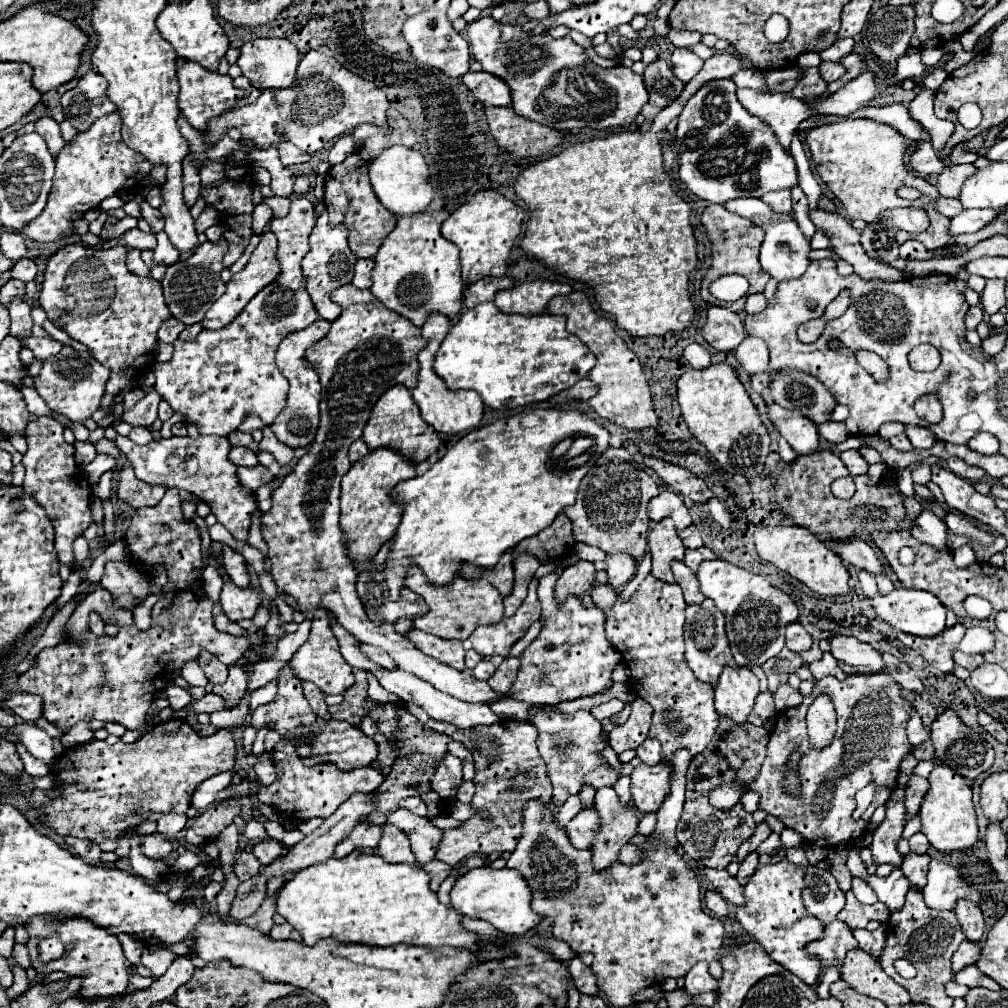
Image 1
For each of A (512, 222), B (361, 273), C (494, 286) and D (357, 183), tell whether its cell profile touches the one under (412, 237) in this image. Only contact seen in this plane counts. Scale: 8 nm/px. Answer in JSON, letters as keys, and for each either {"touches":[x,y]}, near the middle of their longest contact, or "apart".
{"A":{"touches":[456,247]},"B":{"touches":[371,273]},"C":{"touches":[462,296]},"D":{"touches":[385,238]}}

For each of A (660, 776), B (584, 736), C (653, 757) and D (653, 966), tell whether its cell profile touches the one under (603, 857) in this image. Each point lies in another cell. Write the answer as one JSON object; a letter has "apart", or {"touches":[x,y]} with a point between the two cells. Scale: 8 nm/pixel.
{"A":{"touches":[636,810]},"B":{"touches":[605,786]},"C":"apart","D":{"touches":[592,864]}}

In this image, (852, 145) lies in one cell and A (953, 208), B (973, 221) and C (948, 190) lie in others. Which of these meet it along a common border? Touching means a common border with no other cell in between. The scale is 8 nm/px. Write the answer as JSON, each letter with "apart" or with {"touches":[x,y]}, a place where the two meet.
{"A":{"touches":[940,212]},"B":{"touches":[948,230]},"C":{"touches":[937,190]}}

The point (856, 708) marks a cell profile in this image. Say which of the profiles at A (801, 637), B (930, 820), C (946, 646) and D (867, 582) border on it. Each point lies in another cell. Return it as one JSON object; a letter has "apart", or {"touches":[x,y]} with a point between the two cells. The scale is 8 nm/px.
{"A":"apart","B":"apart","C":"apart","D":"apart"}

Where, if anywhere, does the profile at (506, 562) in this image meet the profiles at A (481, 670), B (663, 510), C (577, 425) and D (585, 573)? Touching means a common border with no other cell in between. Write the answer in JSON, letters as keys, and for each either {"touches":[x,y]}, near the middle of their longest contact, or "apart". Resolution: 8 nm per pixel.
{"A":"apart","B":"apart","C":{"touches":[481,567]},"D":"apart"}

